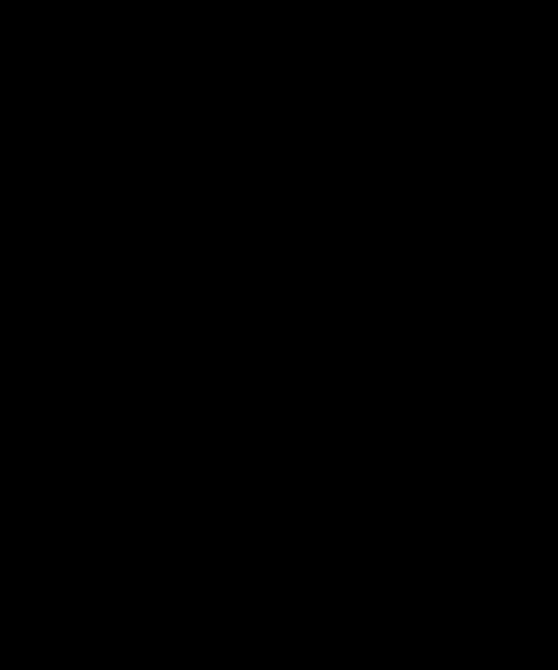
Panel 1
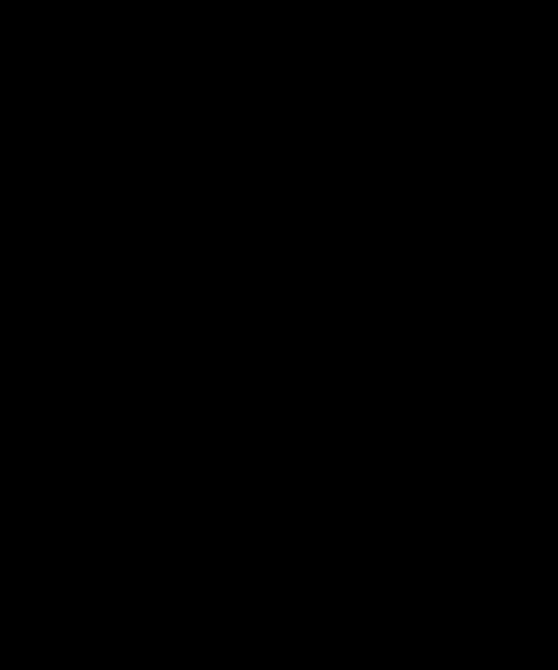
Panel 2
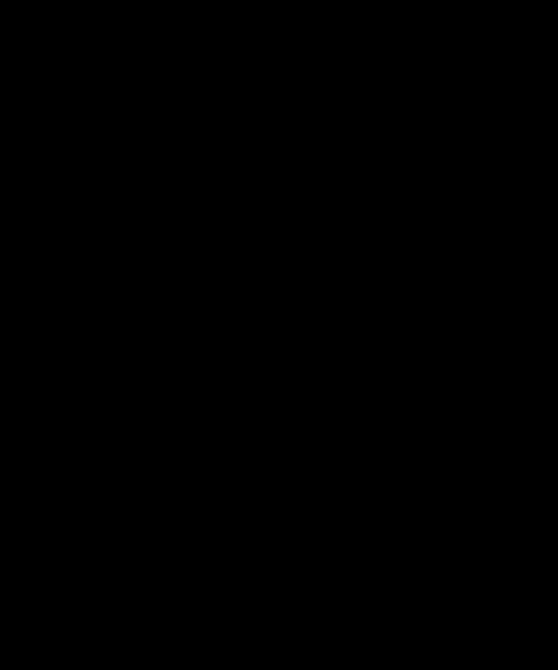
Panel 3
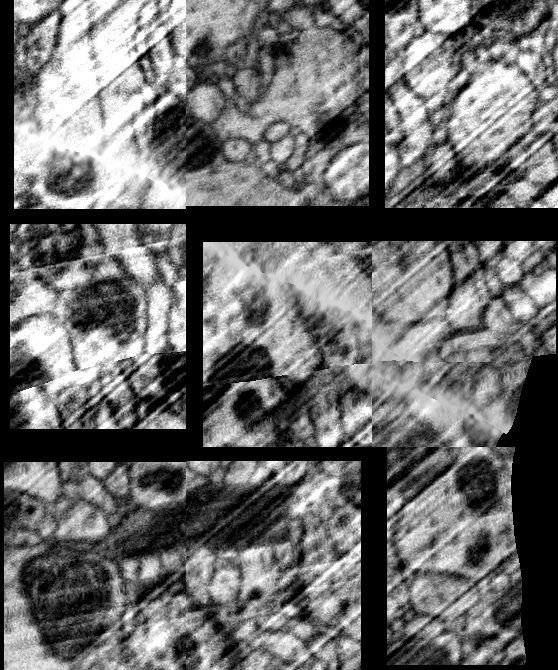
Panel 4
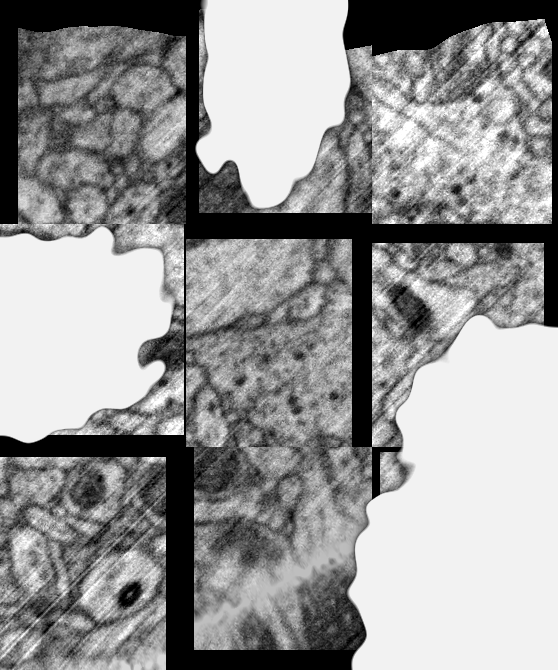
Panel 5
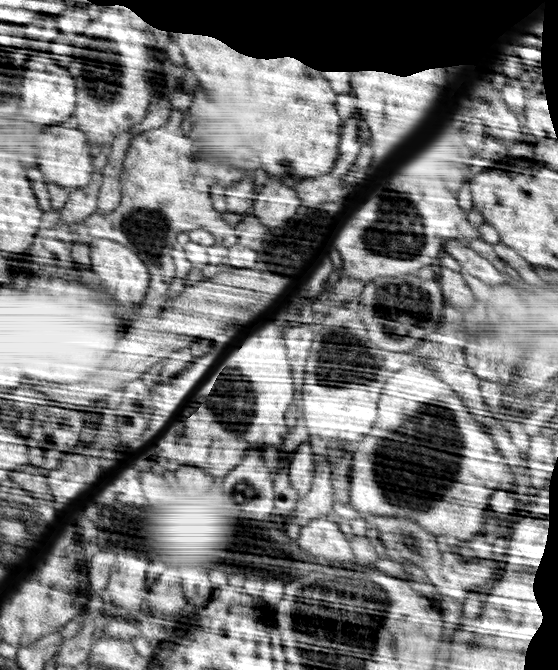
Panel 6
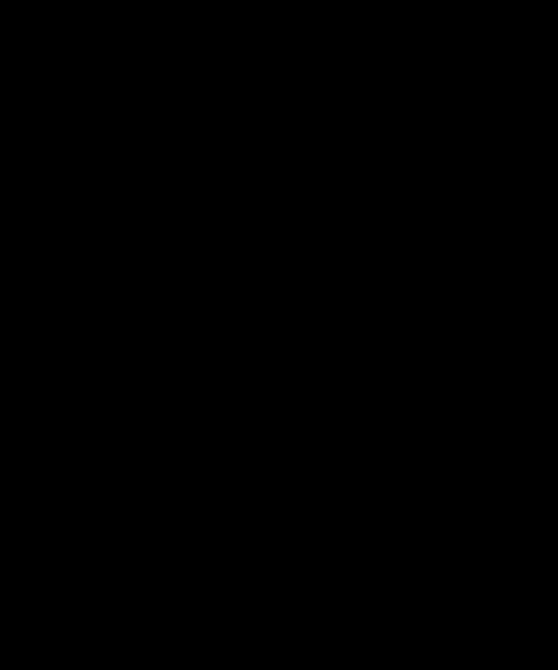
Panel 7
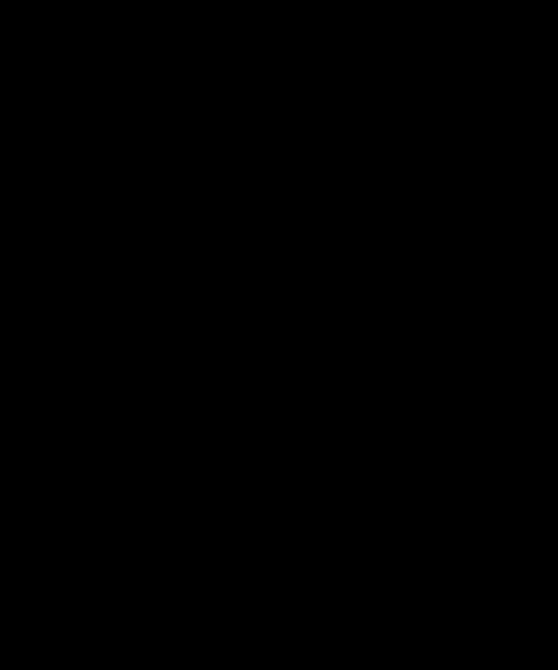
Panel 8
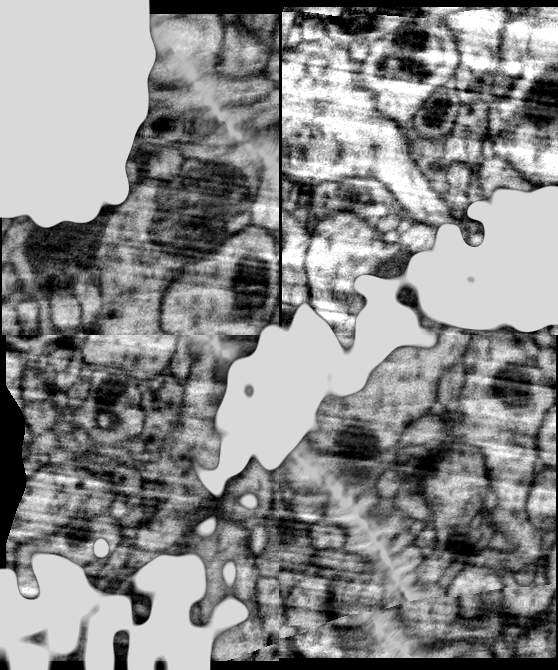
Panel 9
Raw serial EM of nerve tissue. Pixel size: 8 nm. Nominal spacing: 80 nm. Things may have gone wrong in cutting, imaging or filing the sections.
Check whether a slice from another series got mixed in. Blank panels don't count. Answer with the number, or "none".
5

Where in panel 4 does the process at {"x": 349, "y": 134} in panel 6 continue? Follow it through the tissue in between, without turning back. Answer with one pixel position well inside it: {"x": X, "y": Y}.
{"x": 163, "y": 58}

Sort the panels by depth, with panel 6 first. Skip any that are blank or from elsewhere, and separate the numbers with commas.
6, 4, 9

